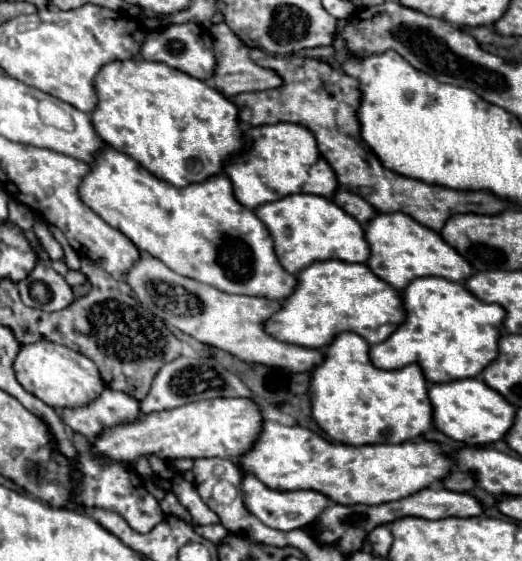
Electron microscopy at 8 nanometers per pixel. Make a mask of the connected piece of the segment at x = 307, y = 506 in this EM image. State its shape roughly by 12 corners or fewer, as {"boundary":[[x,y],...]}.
{"boundary":[[242,479],[244,507],[278,531],[304,529],[328,499]]}

